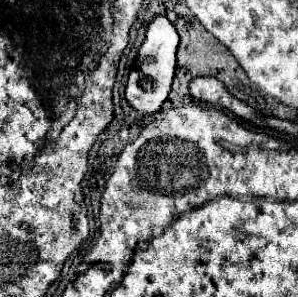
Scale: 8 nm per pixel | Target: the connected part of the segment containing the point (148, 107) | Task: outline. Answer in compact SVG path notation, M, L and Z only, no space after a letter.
M155 16L155 20L149 24L145 42L137 52L135 66L129 72L127 88L125 88L125 98L127 102L139 112L139 114L153 114L161 110L161 104L167 100L175 76L175 52L179 44L179 34L175 26L165 18L165 16Z

